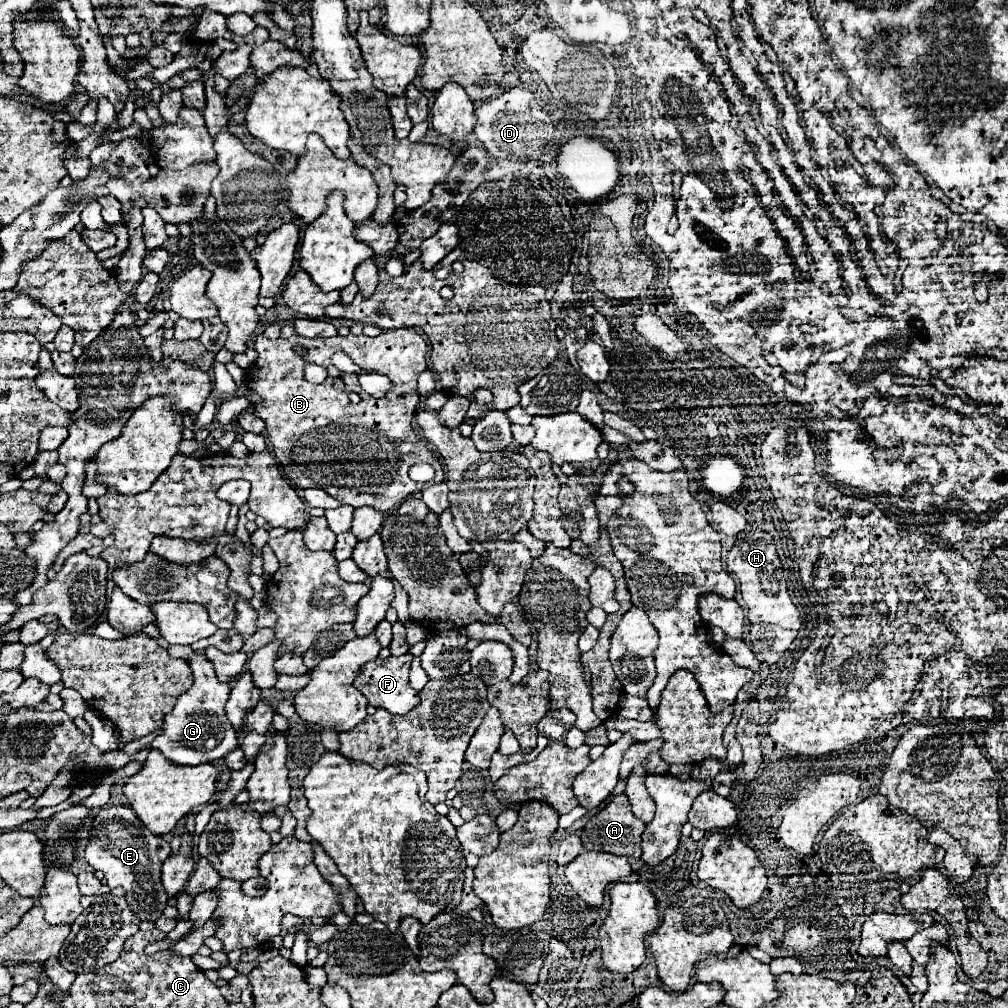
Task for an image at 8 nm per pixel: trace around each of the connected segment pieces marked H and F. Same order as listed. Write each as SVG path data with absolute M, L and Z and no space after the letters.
M746 527L726 557L726 571L732 571L734 579L738 579L742 599L748 605L750 623L764 621L764 623L780 625L784 629L800 629L802 619L788 595L786 577L782 575L782 563L778 557L774 535L758 527Z
M412 655L374 659L360 667L354 685L368 697L370 705L390 713L406 713L418 705L418 691L408 683Z

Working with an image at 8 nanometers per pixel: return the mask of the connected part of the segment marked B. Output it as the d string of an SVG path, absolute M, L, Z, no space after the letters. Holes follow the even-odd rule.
M392 329L392 331L384 331L378 337L366 337L366 335L352 335L348 333L346 337L336 335L332 339L332 347L336 351L346 351L348 355L362 355L362 367L366 367L368 371L386 375L392 381L390 391L380 397L374 399L372 395L366 395L366 391L362 391L360 383L358 383L358 375L346 375L340 373L328 359L328 339L306 339L306 337L298 337L292 335L290 339L268 339L264 337L264 333L258 333L254 339L254 349L258 351L258 359L246 369L244 381L248 385L248 389L252 389L258 397L260 403L256 405L256 415L264 419L266 423L266 433L268 433L268 441L274 449L274 455L278 457L278 461L284 467L284 475L290 481L292 487L296 489L306 489L306 487L316 487L316 489L324 489L328 495L332 495L334 499L338 499L340 503L352 505L352 507L362 507L362 505L370 505L382 513L398 507L406 497L412 495L414 489L424 489L424 483L416 483L408 477L408 469L414 463L430 463L436 469L436 477L432 479L432 483L442 483L444 481L444 471L442 471L442 463L436 455L436 451L428 449L428 445L414 433L412 429L412 419L414 419L414 411L418 407L420 395L418 395L418 375L426 369L426 351L428 351L428 343L426 337L422 333L416 333L416 329ZM300 343L308 349L306 357L300 357L292 351L292 345ZM312 361L316 365L322 365L328 369L328 379L322 385L312 385L306 381L304 377L304 365ZM340 377L344 381L344 389L338 391L334 387L334 379ZM356 391L360 395L360 403L352 405L348 401L348 393Z

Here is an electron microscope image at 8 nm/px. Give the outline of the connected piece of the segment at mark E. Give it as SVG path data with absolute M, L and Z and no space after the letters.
M106 805L96 811L96 817L92 821L90 839L86 841L86 861L104 873L104 879L110 889L124 887L128 907L138 915L140 921L156 921L162 917L164 909L168 907L170 897L164 891L164 885L160 881L162 875L162 863L172 853L170 843L150 833L142 821L134 815L130 807L124 805Z

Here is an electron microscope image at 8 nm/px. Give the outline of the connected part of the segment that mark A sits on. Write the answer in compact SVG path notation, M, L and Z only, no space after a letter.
M618 793L608 801L608 805L602 811L598 811L594 817L588 819L588 823L580 831L580 839L582 839L582 845L590 851L626 855L630 859L630 863L634 865L636 861L640 861L640 855L642 855L642 843L640 843L642 831L644 831L644 823L632 815L628 797L624 793Z

